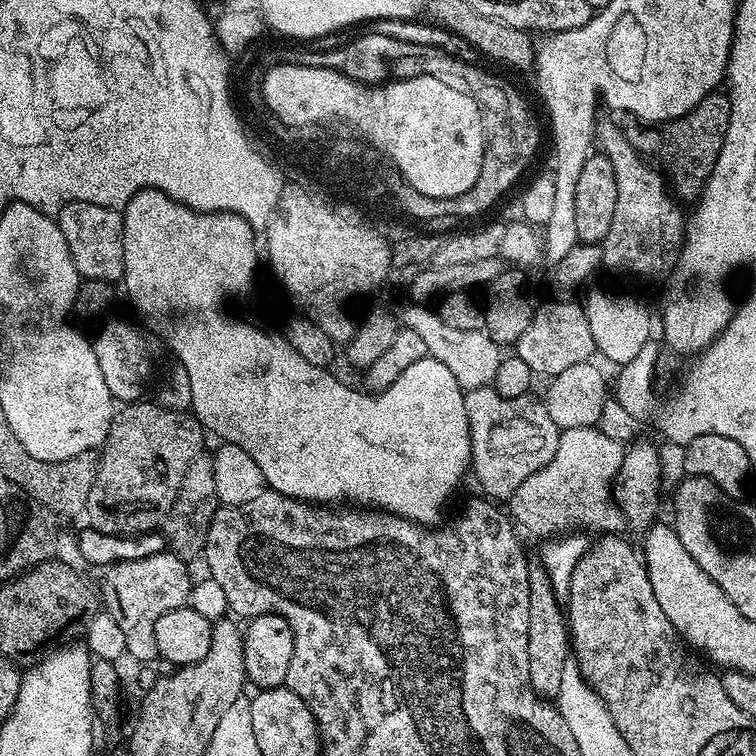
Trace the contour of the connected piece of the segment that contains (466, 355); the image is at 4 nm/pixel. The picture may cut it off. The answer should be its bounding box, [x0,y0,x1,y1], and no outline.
[399,303,502,390]

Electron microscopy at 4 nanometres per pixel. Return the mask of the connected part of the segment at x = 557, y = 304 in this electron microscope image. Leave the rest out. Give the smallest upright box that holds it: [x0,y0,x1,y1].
[514,298,596,377]

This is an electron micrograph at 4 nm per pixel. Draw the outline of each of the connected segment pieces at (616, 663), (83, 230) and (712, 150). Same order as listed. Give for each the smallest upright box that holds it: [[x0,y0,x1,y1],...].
[[566,534,686,739],[58,200,124,280],[623,94,730,198]]

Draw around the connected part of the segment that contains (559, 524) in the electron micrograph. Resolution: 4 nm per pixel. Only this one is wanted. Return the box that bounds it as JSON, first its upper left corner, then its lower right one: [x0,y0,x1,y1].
[510,427,621,534]

